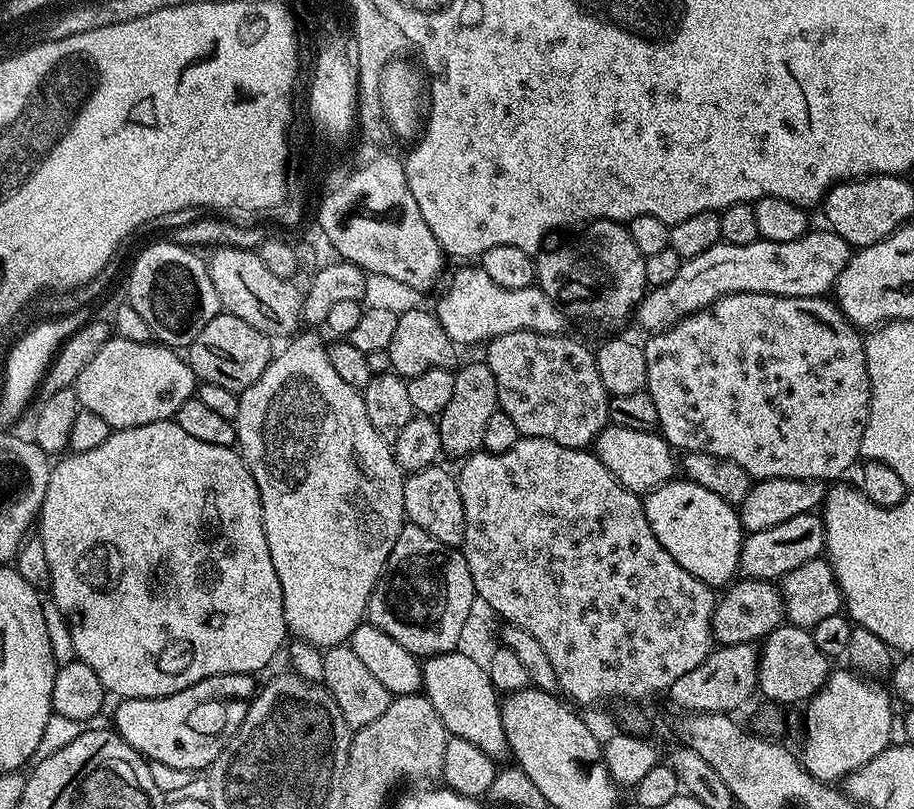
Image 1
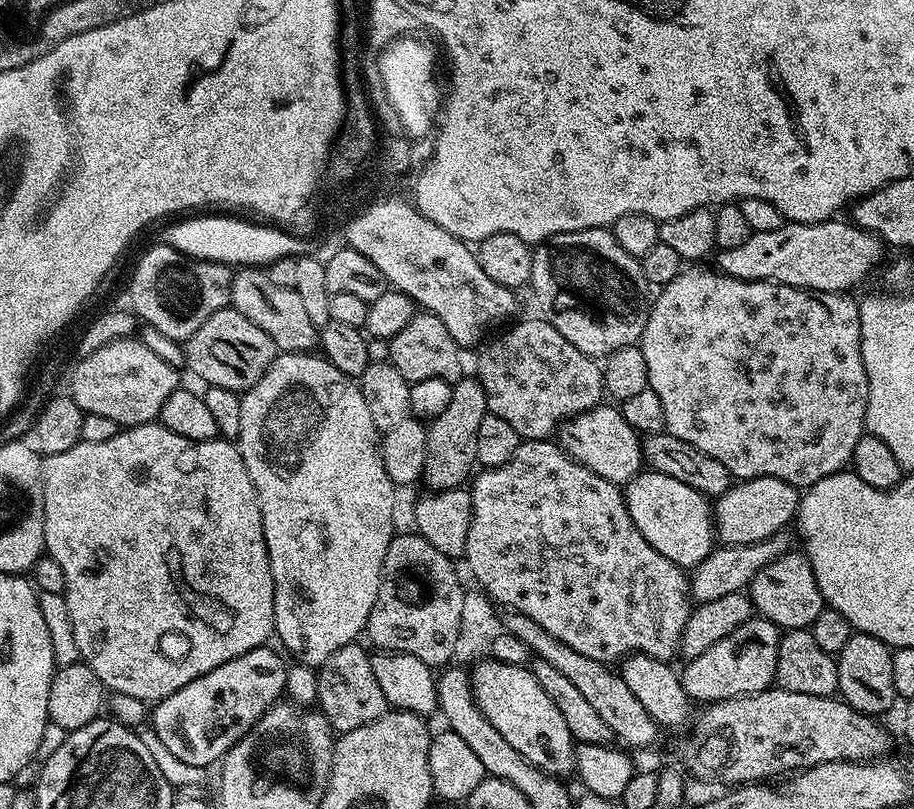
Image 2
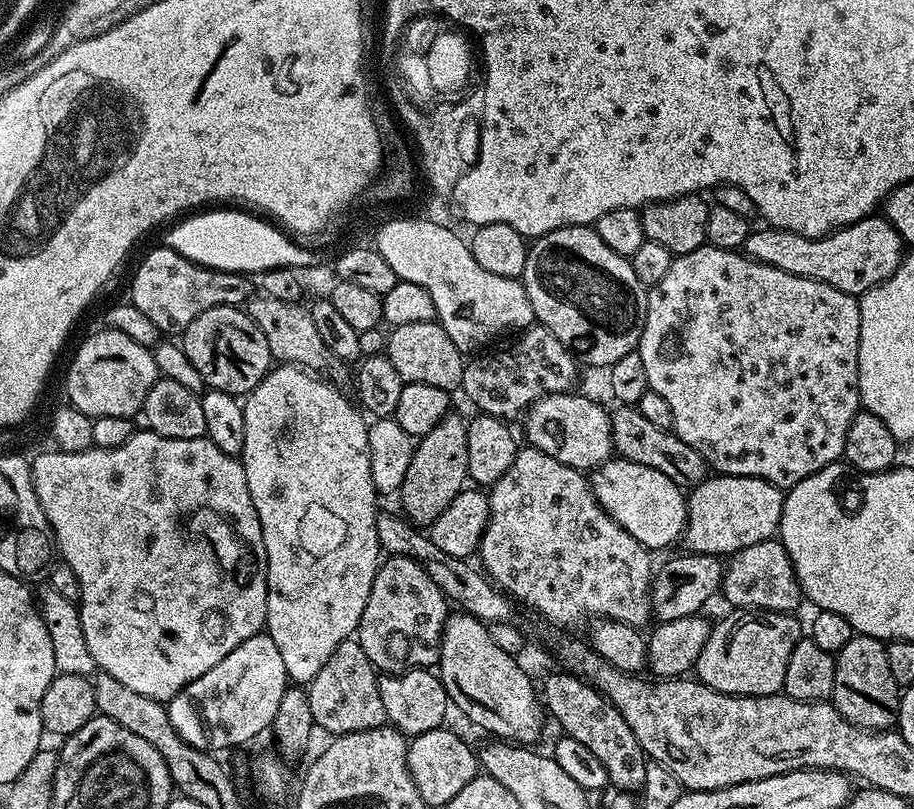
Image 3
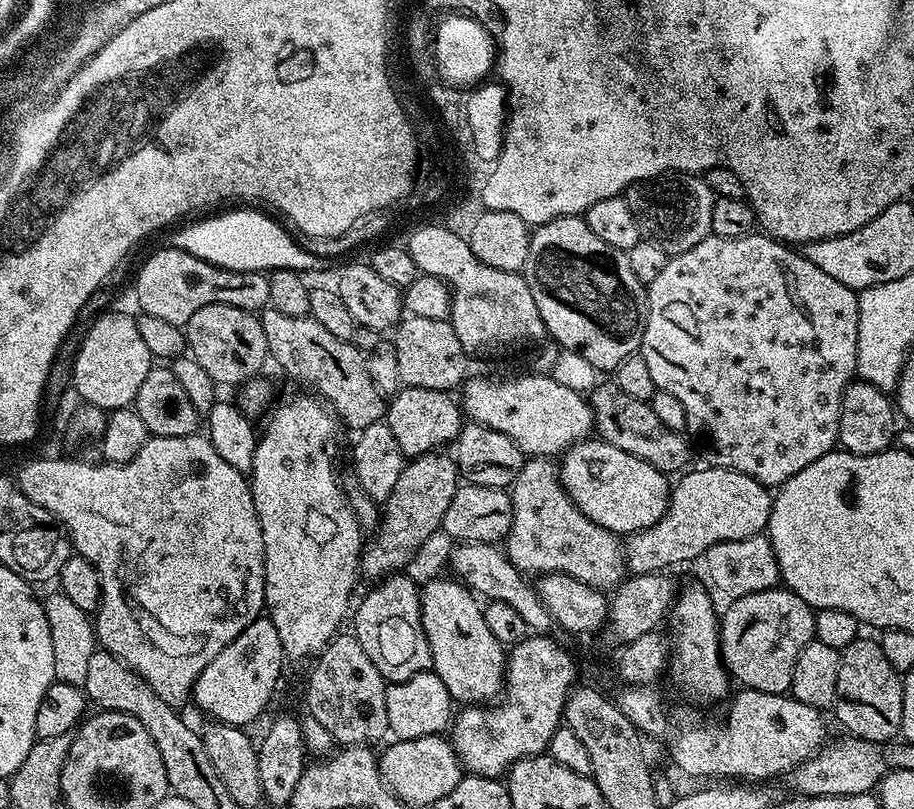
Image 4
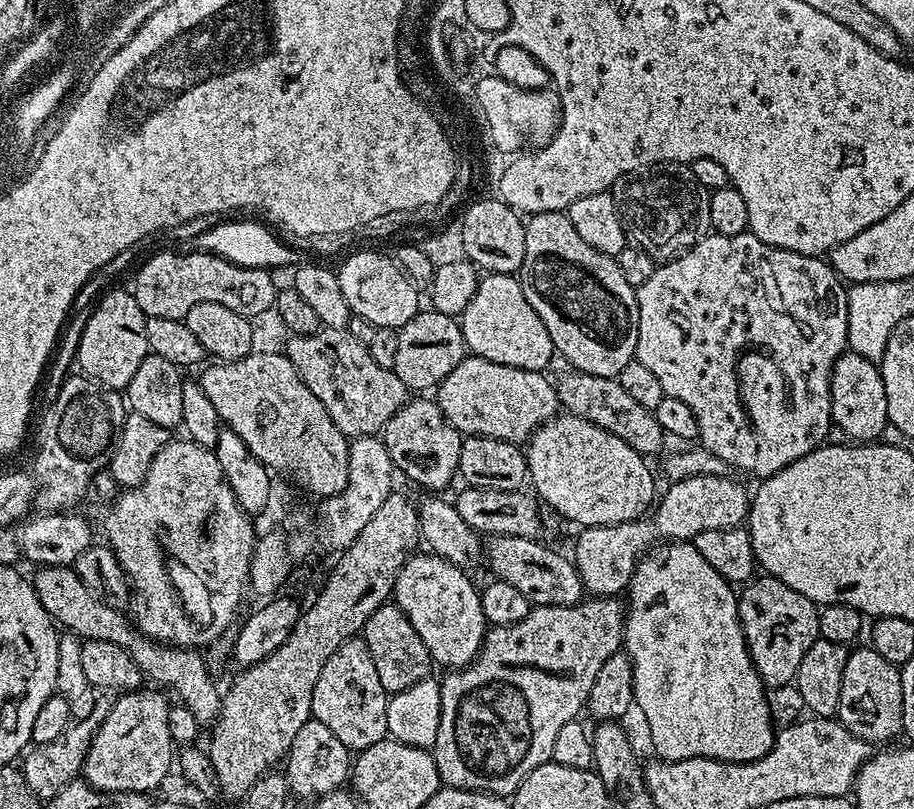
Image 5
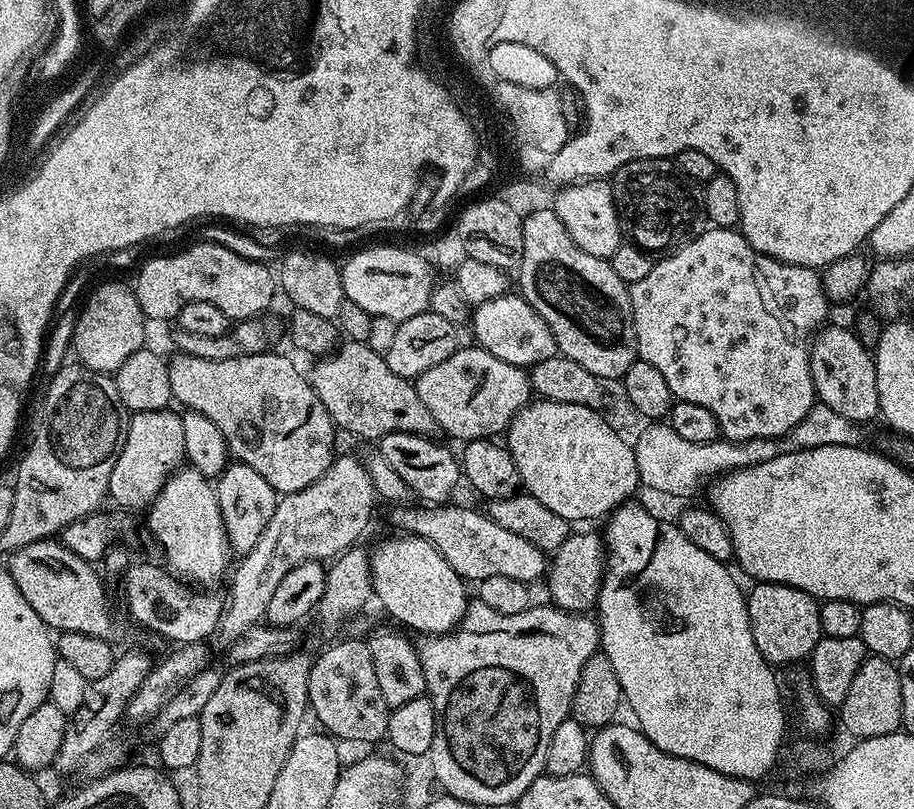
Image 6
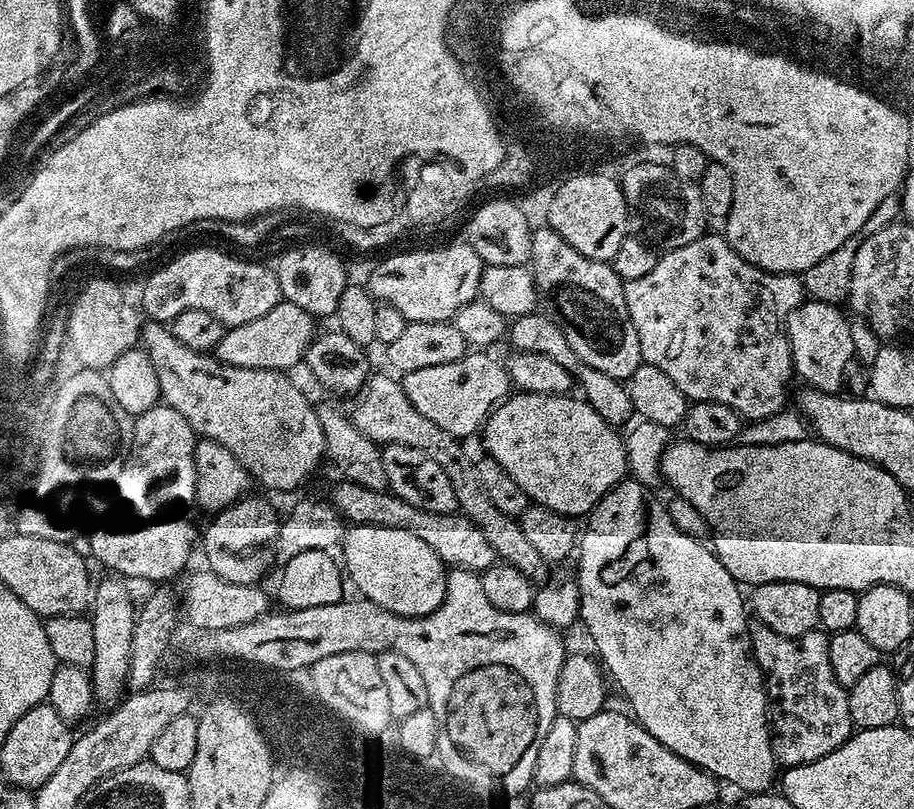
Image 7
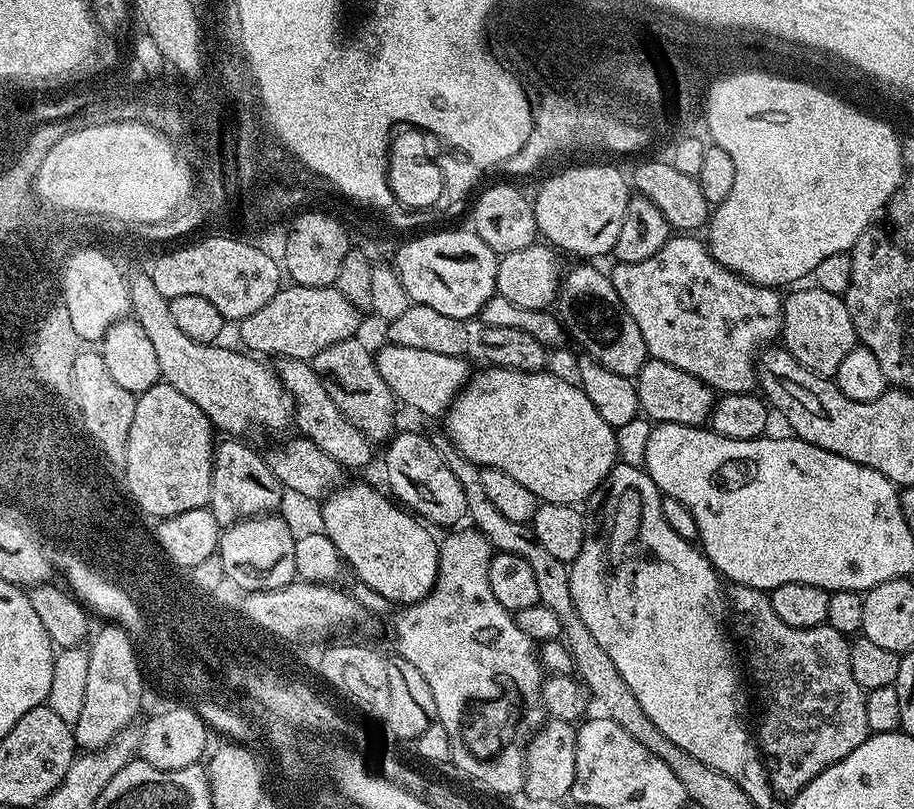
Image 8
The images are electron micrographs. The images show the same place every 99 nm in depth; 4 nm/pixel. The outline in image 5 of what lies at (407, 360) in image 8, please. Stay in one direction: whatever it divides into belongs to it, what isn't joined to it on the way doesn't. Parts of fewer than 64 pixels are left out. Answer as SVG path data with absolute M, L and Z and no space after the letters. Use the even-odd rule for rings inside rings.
M468 354L435 389L434 399L446 422L464 436L485 436L523 445L536 429L557 415L556 386L546 377L544 372L502 366Z

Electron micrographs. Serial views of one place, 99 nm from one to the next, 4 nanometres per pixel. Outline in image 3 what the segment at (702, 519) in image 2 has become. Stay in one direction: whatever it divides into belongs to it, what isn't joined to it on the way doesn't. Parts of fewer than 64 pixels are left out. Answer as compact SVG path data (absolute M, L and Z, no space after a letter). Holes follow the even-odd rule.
M613 458L601 464L599 468L591 473L590 483L592 493L596 500L626 534L638 538L649 550L656 548L668 548L672 543L679 541L684 535L684 527L688 525L688 501L685 489L679 488L666 474L661 474L659 470L650 470L650 466L642 466L638 462L630 462L623 458Z

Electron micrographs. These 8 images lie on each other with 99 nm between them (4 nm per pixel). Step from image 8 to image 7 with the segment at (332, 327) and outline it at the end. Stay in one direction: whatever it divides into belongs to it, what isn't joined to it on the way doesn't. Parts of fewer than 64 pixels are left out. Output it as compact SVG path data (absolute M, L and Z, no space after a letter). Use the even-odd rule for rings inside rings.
M289 302L275 304L266 314L250 318L248 322L233 324L225 331L218 345L218 355L225 364L250 366L251 368L275 368L288 370L295 360L303 357L314 335L314 317L302 308Z

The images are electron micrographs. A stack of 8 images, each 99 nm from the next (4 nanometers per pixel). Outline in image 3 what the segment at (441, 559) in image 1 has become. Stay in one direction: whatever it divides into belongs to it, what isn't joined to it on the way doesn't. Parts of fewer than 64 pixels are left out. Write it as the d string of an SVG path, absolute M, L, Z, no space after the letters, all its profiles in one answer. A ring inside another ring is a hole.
M389 555L376 572L374 586L370 586L370 598L366 598L366 610L362 610L355 639L360 641L362 650L366 650L366 658L370 658L381 673L407 672L409 668L431 669L440 663L440 640L449 615L450 601L427 574L425 566L412 557Z

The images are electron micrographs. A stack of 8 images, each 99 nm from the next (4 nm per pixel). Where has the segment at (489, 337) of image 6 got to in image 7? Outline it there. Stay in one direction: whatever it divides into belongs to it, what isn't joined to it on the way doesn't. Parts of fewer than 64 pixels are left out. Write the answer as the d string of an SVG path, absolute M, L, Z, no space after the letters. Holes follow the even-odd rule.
M537 310L535 312L527 312L525 316L515 317L507 329L506 336L507 339L512 339L511 347L513 349L546 354L550 358L554 358L554 362L560 363L561 366L566 366L566 370L574 377L578 388L584 391L581 392L583 399L588 401L588 405L594 411L602 414L602 418L606 423L620 426L623 420L629 419L628 421L631 421L633 419L634 413L627 383L610 378L610 374L602 374L602 370L594 370L594 366L586 366L582 362L582 358L578 358L578 354L574 354L574 350L570 350L570 342L566 342L562 330L554 323L551 316Z

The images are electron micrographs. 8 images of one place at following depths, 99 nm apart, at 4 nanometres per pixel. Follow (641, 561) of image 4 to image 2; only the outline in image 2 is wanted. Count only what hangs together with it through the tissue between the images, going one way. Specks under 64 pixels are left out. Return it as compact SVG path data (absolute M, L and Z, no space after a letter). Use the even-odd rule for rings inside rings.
M759 476L753 480L741 480L733 483L720 496L714 500L714 532L717 537L721 536L724 544L753 544L770 538L775 532L783 532L796 519L796 512L800 509L801 489L793 484L782 482L778 478Z

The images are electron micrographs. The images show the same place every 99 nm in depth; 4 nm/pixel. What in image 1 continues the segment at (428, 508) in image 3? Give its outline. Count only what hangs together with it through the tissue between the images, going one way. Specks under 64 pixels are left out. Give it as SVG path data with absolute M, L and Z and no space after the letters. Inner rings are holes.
M483 362L477 364L461 363L455 369L454 395L446 410L442 410L438 417L441 449L443 455L463 458L481 451L484 447L482 437L486 434L486 425L490 414L498 410L498 386L494 382L494 374L490 372L490 366Z

